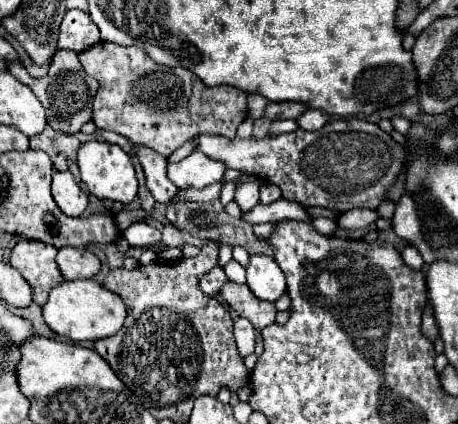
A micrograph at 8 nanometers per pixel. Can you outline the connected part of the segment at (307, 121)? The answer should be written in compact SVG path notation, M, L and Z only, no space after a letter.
M309 109L309 111L305 111L305 113L297 119L299 127L301 127L301 129L307 129L307 131L321 129L327 121L329 121L329 115L323 113L321 109Z

